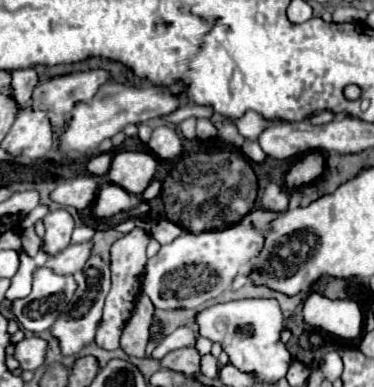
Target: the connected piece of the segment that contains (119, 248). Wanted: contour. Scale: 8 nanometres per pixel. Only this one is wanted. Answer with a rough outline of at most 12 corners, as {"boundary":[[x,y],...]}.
{"boundary":[[129,232],[111,246],[113,288],[95,342],[119,348],[147,264],[151,234]]}

